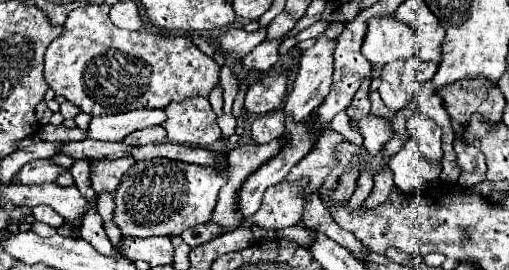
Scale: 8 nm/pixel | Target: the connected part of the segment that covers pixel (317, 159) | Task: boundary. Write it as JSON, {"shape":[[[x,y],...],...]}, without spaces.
{"shape":[[[334,130],[324,132],[324,134],[318,138],[314,150],[312,150],[310,154],[306,154],[306,156],[290,170],[290,174],[286,176],[286,182],[296,184],[298,180],[306,178],[306,180],[308,180],[308,182],[306,182],[306,188],[304,188],[300,194],[302,194],[302,196],[304,196],[304,194],[308,196],[308,194],[316,192],[318,186],[322,184],[322,180],[326,178],[326,174],[330,172],[330,166],[334,166],[334,146],[336,146],[340,140],[344,140],[344,136],[336,134]]]}

